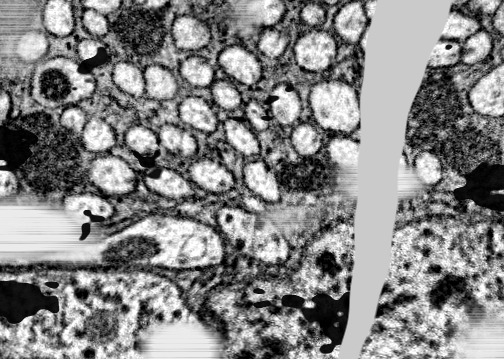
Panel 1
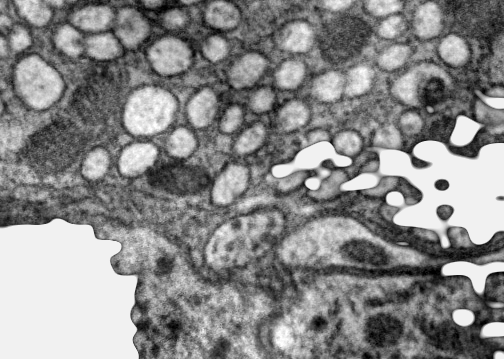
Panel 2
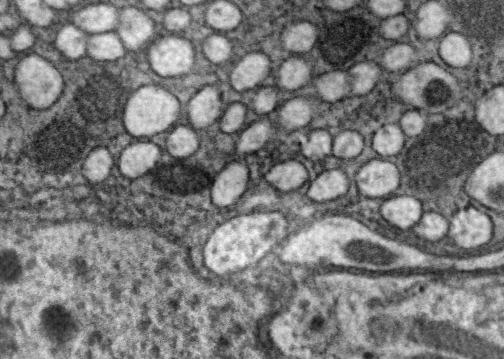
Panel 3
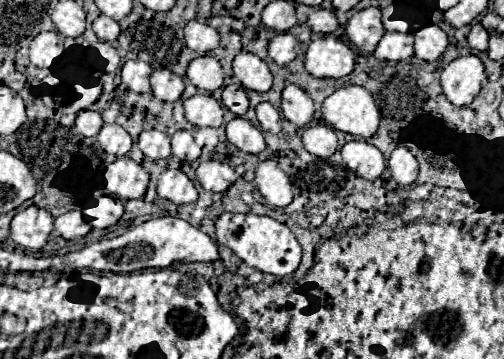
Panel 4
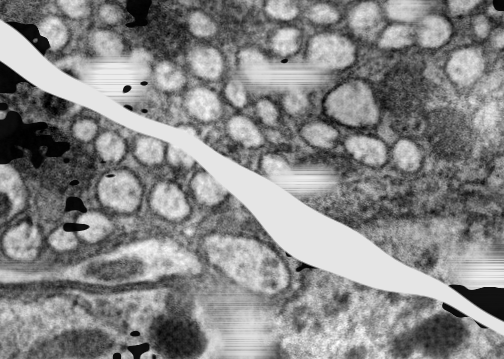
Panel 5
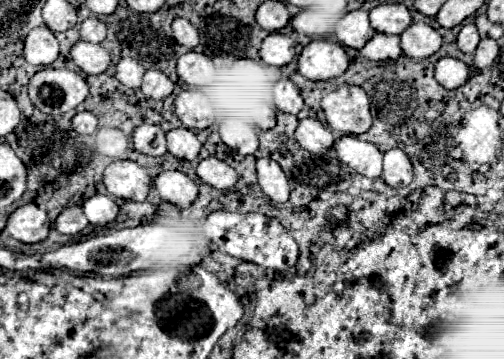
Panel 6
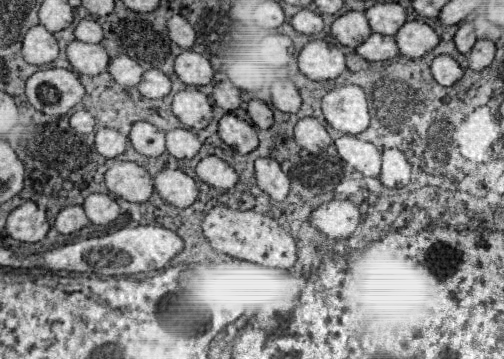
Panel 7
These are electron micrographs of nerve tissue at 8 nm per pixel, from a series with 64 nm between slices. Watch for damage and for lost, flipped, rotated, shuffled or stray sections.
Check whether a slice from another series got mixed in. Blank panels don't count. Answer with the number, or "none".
none

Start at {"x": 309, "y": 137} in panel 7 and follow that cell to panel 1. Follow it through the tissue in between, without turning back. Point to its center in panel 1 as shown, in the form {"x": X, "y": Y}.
{"x": 305, "y": 139}

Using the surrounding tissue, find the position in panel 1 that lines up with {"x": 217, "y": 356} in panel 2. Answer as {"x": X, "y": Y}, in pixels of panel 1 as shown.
{"x": 277, "y": 354}

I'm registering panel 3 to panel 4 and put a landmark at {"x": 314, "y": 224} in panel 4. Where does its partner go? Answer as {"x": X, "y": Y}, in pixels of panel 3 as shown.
{"x": 189, "y": 224}

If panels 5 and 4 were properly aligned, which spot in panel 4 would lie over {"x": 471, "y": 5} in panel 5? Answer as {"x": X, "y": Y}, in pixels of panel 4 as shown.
{"x": 465, "y": 16}

